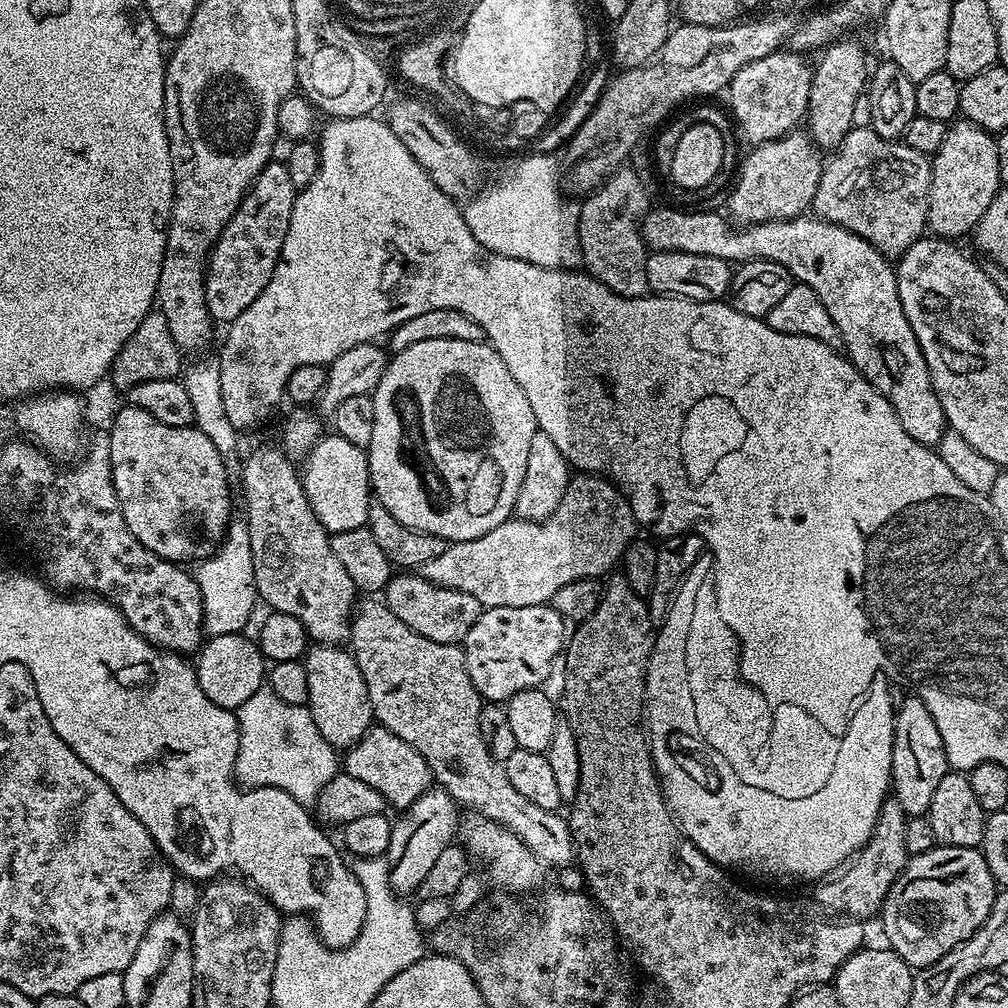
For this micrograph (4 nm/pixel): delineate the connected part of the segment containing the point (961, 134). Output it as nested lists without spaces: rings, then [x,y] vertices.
[[[963,118],[948,124],[942,146],[931,157],[932,177],[928,199],[928,228],[937,237],[957,238],[973,231],[1000,191],[996,136]]]

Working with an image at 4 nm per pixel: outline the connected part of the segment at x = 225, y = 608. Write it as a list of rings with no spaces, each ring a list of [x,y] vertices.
[[[243,519],[229,523],[219,548],[206,560],[195,565],[194,578],[202,594],[204,607],[204,631],[208,636],[243,633],[252,611],[258,605],[254,582],[254,558],[250,550],[250,530]]]

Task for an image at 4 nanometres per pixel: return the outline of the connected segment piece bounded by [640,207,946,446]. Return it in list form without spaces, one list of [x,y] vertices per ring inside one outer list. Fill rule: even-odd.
[[[655,208],[645,212],[640,225],[645,245],[652,252],[706,254],[710,258],[722,258],[729,262],[769,260],[786,266],[795,283],[810,286],[810,290],[818,294],[822,306],[830,310],[834,326],[838,326],[843,334],[843,351],[848,359],[868,379],[870,386],[874,386],[878,394],[887,398],[894,414],[898,414],[898,422],[902,422],[902,430],[906,430],[906,434],[910,434],[914,442],[925,446],[939,445],[946,431],[944,411],[938,402],[926,358],[922,358],[922,346],[918,346],[918,338],[914,338],[914,330],[910,330],[906,310],[902,310],[902,298],[898,298],[896,270],[889,257],[858,234],[808,214],[795,216],[793,220],[771,220],[765,224],[733,226],[716,212],[679,212],[676,208]]]

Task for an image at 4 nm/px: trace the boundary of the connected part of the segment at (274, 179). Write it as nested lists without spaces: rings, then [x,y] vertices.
[[[270,162],[256,175],[256,181],[242,198],[234,218],[226,222],[222,234],[216,239],[204,273],[206,290],[206,310],[213,321],[221,325],[231,324],[262,290],[274,274],[274,266],[280,257],[282,242],[290,230],[290,214],[298,189],[290,182],[290,170],[287,164]]]

